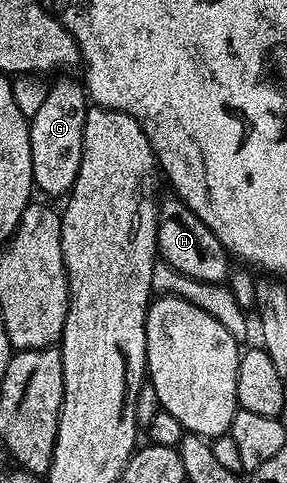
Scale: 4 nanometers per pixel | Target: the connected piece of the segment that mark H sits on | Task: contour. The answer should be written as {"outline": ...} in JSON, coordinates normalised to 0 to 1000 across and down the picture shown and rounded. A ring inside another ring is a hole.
{"outline":[[[589,408],[557,420],[544,509],[561,538],[676,582],[777,588],[798,576],[801,530],[791,516],[631,412]]]}

